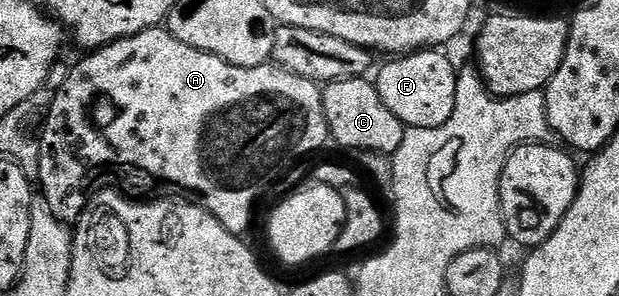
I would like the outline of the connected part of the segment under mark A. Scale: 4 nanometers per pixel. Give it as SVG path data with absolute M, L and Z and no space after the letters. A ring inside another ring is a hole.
M157 27L147 29L133 37L123 37L112 41L101 49L91 50L75 66L68 70L66 83L55 90L50 104L46 110L46 116L42 121L42 128L38 133L40 143L40 158L38 159L38 171L40 180L38 182L39 192L48 209L62 222L74 223L82 216L90 205L90 195L103 190L105 187L115 187L119 192L132 199L148 199L153 195L175 195L185 201L191 201L193 205L202 207L226 231L237 235L244 235L248 224L252 221L252 208L260 197L260 192L287 167L291 161L312 153L324 145L324 140L329 140L328 124L324 114L324 99L319 84L302 75L294 75L290 71L280 68L275 63L259 65L258 67L234 67L229 61L218 59L206 51L198 51L194 47L186 47L167 28Z

